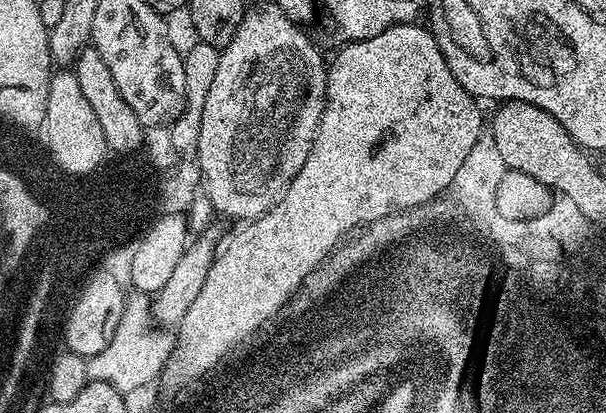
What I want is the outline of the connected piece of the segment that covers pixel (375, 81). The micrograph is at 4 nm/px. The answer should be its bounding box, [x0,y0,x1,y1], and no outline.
[161,22,485,389]

